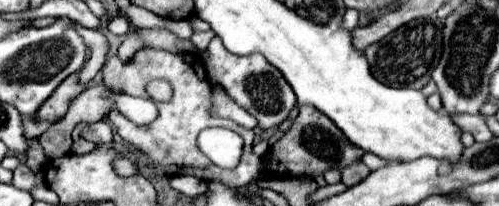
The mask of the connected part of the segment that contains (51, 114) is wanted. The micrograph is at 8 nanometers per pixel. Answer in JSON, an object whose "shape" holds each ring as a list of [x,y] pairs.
{"shape":[[[79,73],[69,75],[69,79],[65,79],[65,83],[61,83],[61,87],[55,89],[55,93],[45,101],[45,105],[41,105],[41,111],[37,111],[37,119],[45,119],[45,121],[57,121],[65,117],[65,111],[69,109],[69,103],[81,95],[85,91],[85,85],[79,81]]]}

